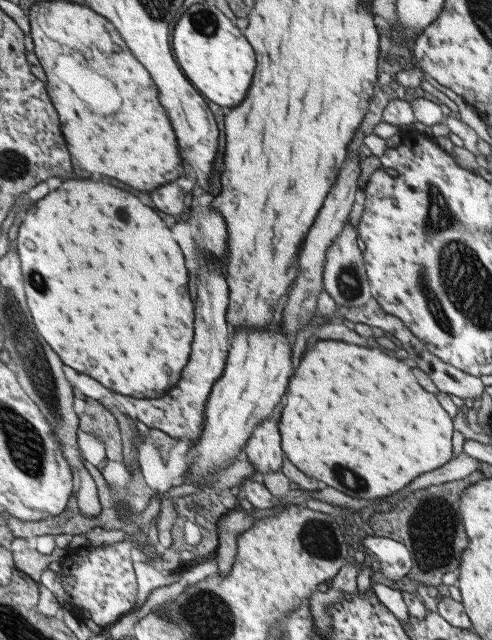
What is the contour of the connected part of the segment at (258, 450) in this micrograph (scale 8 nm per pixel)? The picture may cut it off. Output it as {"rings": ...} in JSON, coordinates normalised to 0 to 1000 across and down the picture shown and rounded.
{"rings":[[[559,641],[551,653],[535,655],[522,664],[518,678],[510,680],[510,688],[502,689],[498,708],[524,748],[547,736],[571,734],[575,706],[567,700],[563,656],[567,656],[567,641]]]}

